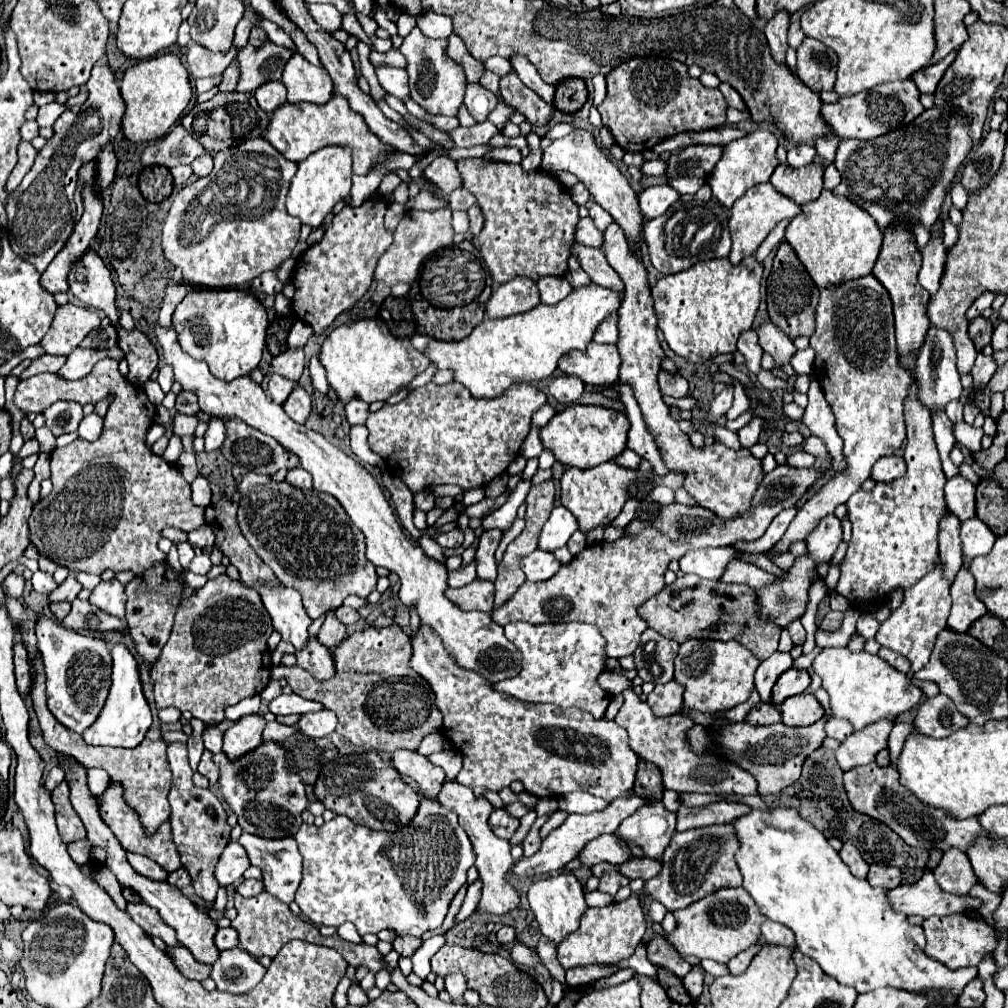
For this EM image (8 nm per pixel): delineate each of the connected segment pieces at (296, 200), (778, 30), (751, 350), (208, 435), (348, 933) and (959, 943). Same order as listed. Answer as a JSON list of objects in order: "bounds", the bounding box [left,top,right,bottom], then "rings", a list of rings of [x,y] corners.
[{"bounds":[287,146,351,230],"rings":[[[327,146],[323,150],[317,150],[309,158],[297,164],[297,172],[291,180],[289,194],[287,194],[287,212],[295,218],[299,218],[303,224],[309,224],[313,230],[321,226],[325,216],[331,212],[331,208],[349,196],[351,190],[351,150],[341,146]]]},{"bounds":[765,12,789,64],"rings":[[[777,12],[767,24],[765,24],[765,38],[769,44],[769,50],[773,58],[779,64],[785,64],[785,52],[787,52],[787,28],[789,28],[789,12]]]},{"bounds":[737,330,761,374],"rings":[[[749,330],[745,334],[741,334],[739,342],[737,342],[737,350],[745,356],[745,368],[753,374],[757,374],[761,370],[761,346],[759,346],[759,338],[755,334],[755,330]]]},{"bounds":[203,418,225,452],"rings":[[[213,418],[209,422],[209,428],[207,428],[203,440],[205,440],[205,452],[217,450],[225,440],[225,422],[219,418]]]},{"bounds":[337,922,363,944],"rings":[[[349,922],[343,924],[341,928],[337,928],[337,934],[339,934],[343,940],[347,940],[347,942],[355,942],[355,944],[357,944],[357,942],[363,942],[361,936],[359,936],[359,932],[357,932],[357,928],[355,928],[353,924],[349,924]]]},{"bounds":[923,914,997,970],"rings":[[[959,914],[949,918],[927,918],[923,922],[923,930],[927,936],[925,954],[953,970],[963,966],[977,966],[997,946],[996,932],[991,925],[983,920],[969,920],[967,916],[959,916]]]}]

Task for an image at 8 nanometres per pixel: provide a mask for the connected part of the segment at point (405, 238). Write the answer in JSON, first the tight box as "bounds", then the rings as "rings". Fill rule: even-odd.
{"bounds":[375,210,453,286],"rings":[[[407,210],[405,216],[401,218],[399,226],[393,232],[393,244],[389,250],[379,258],[377,268],[375,268],[375,278],[385,282],[387,286],[395,286],[399,282],[411,284],[423,260],[435,252],[441,250],[443,246],[449,246],[453,242],[453,226],[451,226],[451,210],[435,210],[435,212],[423,212],[423,210]]]}

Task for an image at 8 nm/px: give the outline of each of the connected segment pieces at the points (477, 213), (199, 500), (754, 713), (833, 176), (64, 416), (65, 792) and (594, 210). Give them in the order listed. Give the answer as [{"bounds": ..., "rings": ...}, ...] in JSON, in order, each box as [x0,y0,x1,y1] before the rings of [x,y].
[{"bounds":[467,204,483,236],"rings":[[[475,204],[467,212],[469,212],[469,220],[471,220],[471,232],[477,236],[483,230],[483,214],[481,214],[481,208]]]},{"bounds":[191,476,211,506],"rings":[[[197,476],[191,484],[191,490],[193,490],[193,504],[195,506],[209,506],[211,502],[211,488],[209,488],[209,482],[203,478],[203,476]]]},{"bounds":[745,704,781,726],"rings":[[[755,704],[749,714],[745,716],[745,722],[751,722],[753,726],[765,726],[765,724],[775,724],[781,722],[781,714],[777,708],[773,708],[771,704]]]},{"bounds":[823,164,839,190],"rings":[[[829,164],[827,168],[825,168],[825,178],[823,178],[823,186],[827,188],[827,190],[833,190],[835,186],[839,184],[839,174],[837,174],[837,168],[833,166],[833,164]]]},{"bounds":[43,402,83,436],"rings":[[[55,402],[43,414],[47,418],[47,428],[55,436],[61,436],[61,434],[77,430],[83,418],[83,408],[77,402]]]},{"bounds":[51,782,85,844],"rings":[[[61,782],[53,792],[51,792],[53,804],[55,804],[55,816],[57,816],[57,826],[59,834],[65,844],[71,844],[75,840],[85,838],[85,826],[81,818],[77,818],[71,802],[69,802],[69,784]]]},{"bounds":[589,204,613,230],"rings":[[[593,204],[593,206],[589,208],[589,216],[591,216],[591,220],[595,222],[595,226],[597,226],[599,230],[605,230],[605,228],[613,222],[613,218],[611,218],[599,204]]]}]

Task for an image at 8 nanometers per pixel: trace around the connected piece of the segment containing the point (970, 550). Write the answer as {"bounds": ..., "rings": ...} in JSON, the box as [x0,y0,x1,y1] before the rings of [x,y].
{"bounds":[961,518,995,562],"rings":[[[971,518],[961,524],[961,542],[963,542],[963,556],[971,562],[979,554],[987,554],[993,548],[995,534],[979,520]]]}

